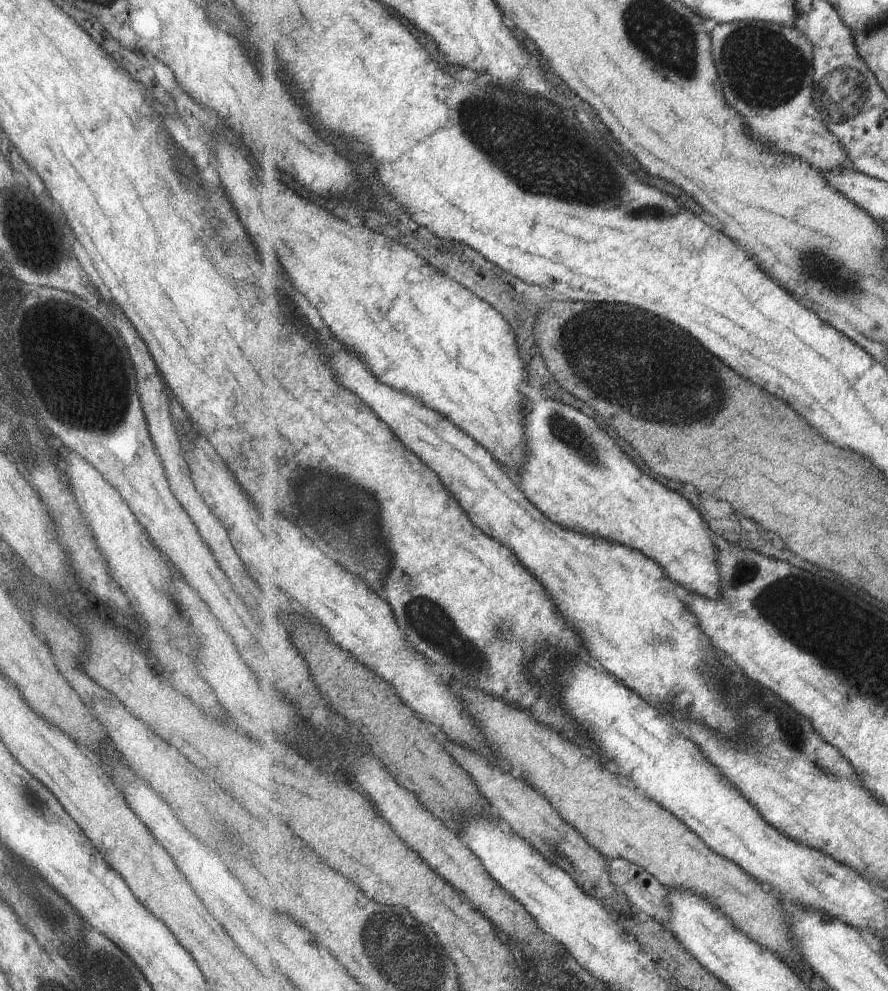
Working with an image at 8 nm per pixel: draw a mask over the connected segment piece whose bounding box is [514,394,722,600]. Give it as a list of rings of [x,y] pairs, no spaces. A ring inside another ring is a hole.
[[[536,394],[529,398],[533,398],[533,402],[527,400],[524,404],[527,456],[515,469],[518,477],[515,475],[514,478],[530,501],[562,528],[637,549],[659,564],[680,589],[708,599],[719,599],[722,595],[719,548],[711,540],[707,524],[703,522],[699,510],[679,492],[669,492],[667,486],[645,476],[637,468],[637,464],[629,456],[625,456],[617,442],[583,412],[553,400],[543,402]]]

